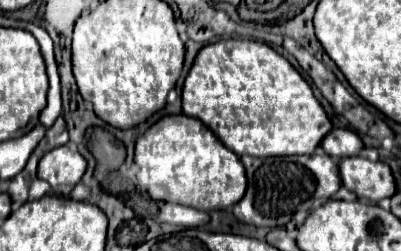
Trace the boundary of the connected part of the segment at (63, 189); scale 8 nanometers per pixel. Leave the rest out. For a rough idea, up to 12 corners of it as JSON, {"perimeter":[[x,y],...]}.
{"perimeter":[[70,146],[46,152],[38,178],[56,194],[68,194],[82,178],[86,160]]}

